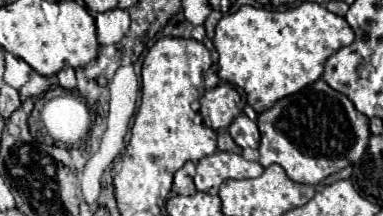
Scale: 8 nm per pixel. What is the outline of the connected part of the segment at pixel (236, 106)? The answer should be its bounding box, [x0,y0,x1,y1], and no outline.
[200,84,244,130]

